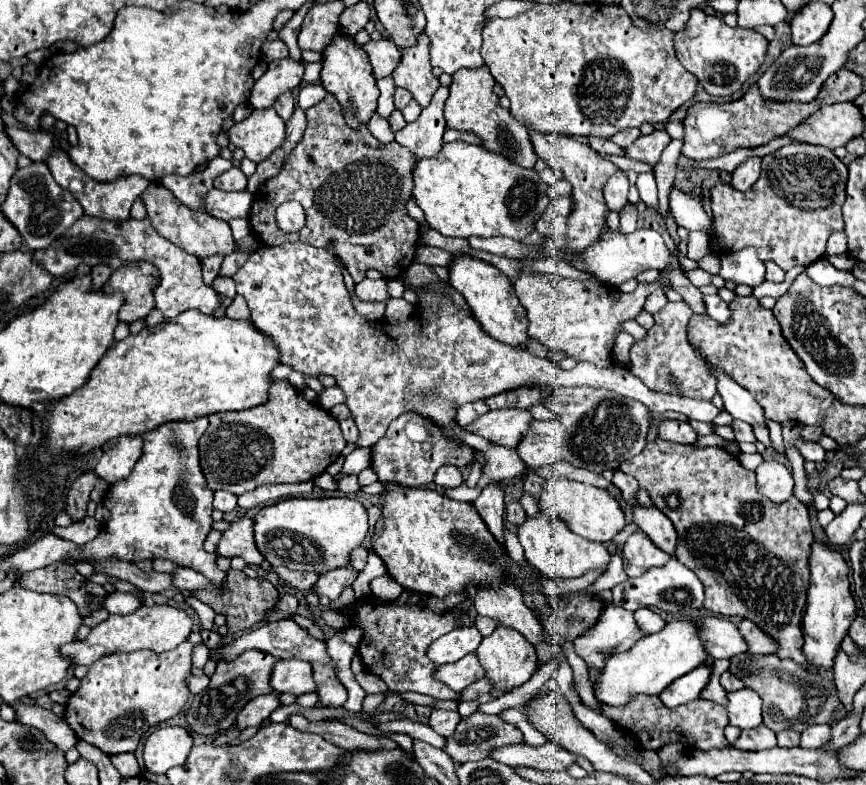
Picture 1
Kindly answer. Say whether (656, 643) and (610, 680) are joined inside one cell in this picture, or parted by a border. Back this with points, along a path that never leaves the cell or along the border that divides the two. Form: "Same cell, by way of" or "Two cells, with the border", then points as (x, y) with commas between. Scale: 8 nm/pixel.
Same cell, by way of (631, 661)

